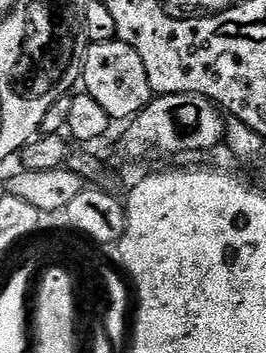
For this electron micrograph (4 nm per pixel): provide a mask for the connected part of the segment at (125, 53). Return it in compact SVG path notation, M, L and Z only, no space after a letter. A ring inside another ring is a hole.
M116 38L113 41L101 41L100 43L87 43L81 55L81 87L105 113L109 113L112 121L130 121L141 114L151 104L153 92L149 85L149 73L145 73L145 64L141 62L141 56L137 49L133 49L128 43L122 43Z

